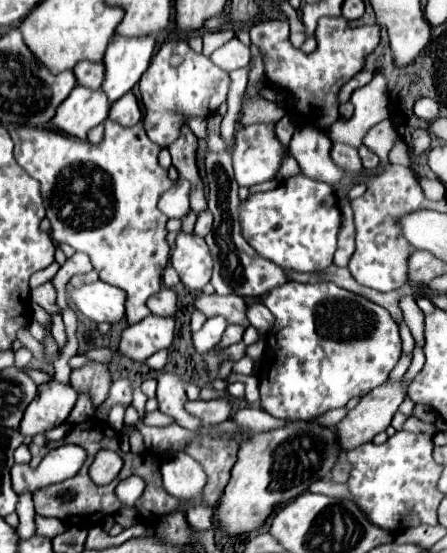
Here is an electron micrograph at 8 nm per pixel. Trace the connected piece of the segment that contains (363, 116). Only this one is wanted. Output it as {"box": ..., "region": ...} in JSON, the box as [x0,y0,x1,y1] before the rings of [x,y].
{"box":[327,74,388,146],"region":[[[374,74],[372,82],[352,94],[354,116],[350,119],[339,119],[327,130],[333,142],[342,142],[350,146],[360,146],[366,132],[378,122],[388,118],[388,98],[386,98],[386,78]]]}

